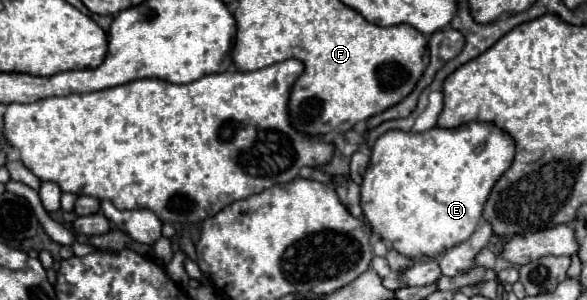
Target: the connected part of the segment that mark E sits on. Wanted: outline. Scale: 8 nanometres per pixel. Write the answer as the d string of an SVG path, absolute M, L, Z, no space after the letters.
M468 122L458 128L432 128L426 132L404 132L390 130L382 134L370 156L364 182L360 186L360 206L364 218L370 222L372 230L392 242L392 248L404 256L440 256L444 250L466 242L480 218L484 204L500 180L500 176L510 168L516 154L514 138L490 122Z

